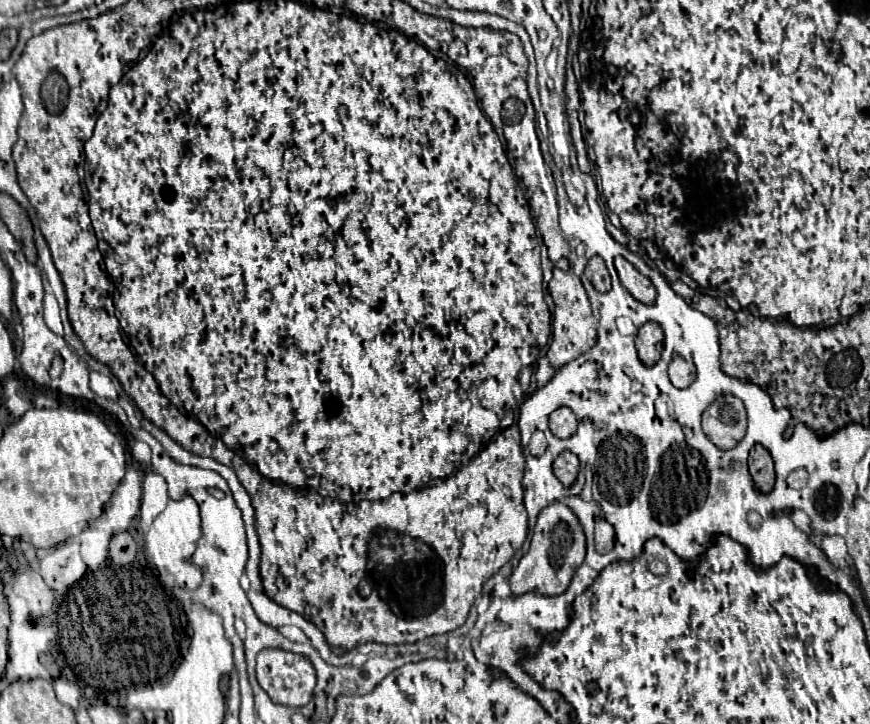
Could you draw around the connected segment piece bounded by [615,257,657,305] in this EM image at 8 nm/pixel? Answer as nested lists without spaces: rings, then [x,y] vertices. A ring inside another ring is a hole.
[[[615,257],[615,269],[617,269],[617,275],[621,279],[621,285],[641,303],[647,303],[651,305],[655,301],[655,287],[651,285],[651,281],[641,275],[625,257]]]

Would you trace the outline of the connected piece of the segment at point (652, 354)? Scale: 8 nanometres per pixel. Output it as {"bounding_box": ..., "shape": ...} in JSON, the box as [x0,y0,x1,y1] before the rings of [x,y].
{"bounding_box":[635,321,663,365],"shape":[[[649,321],[639,329],[635,343],[639,359],[645,365],[655,365],[663,351],[663,329],[655,321]]]}

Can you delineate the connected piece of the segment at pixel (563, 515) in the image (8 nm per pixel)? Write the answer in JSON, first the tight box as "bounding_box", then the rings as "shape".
{"bounding_box":[509,501,585,595],"shape":[[[555,501],[555,503],[547,505],[537,517],[533,537],[531,537],[531,547],[521,557],[519,565],[513,569],[513,573],[509,577],[511,593],[519,595],[519,593],[527,593],[531,589],[535,589],[537,593],[543,593],[543,595],[563,593],[563,589],[567,589],[575,569],[583,563],[583,559],[585,559],[583,527],[581,527],[577,515],[565,503]]]}

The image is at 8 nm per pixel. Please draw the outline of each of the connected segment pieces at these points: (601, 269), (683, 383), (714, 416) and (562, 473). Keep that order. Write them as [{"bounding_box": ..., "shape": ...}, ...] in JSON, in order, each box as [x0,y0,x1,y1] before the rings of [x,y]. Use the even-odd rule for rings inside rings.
[{"bounding_box":[585,257,611,293],"shape":[[[591,257],[587,267],[585,267],[585,275],[589,277],[589,281],[593,283],[593,287],[599,291],[599,293],[605,293],[611,289],[611,277],[609,277],[609,271],[605,267],[605,261],[601,257]]]},{"bounding_box":[669,357,697,389],"shape":[[[673,357],[673,361],[669,363],[669,379],[675,387],[685,389],[695,381],[697,373],[695,373],[695,365],[691,361],[685,361],[683,357]]]},{"bounding_box":[703,395,747,449],"shape":[[[719,395],[703,411],[703,431],[719,449],[733,449],[747,431],[745,405],[735,395]]]},{"bounding_box":[553,451,579,487],"shape":[[[563,451],[555,461],[553,461],[553,471],[557,475],[557,479],[569,487],[573,485],[577,473],[579,473],[579,459],[571,453],[571,451]]]}]

